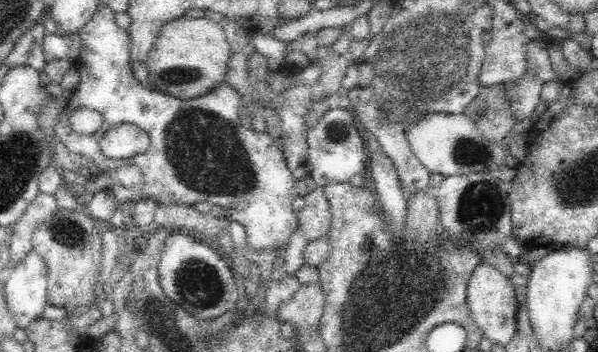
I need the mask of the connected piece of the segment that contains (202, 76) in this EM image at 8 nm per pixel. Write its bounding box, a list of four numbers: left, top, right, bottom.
[146,16,231,100]

